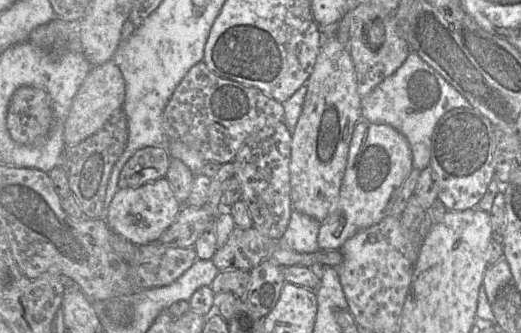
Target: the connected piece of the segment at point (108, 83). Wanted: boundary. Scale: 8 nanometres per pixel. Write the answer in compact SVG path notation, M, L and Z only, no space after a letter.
M110 60L102 65L91 67L73 99L69 115L65 122L65 145L76 145L100 130L114 112L123 109L124 100L124 77L114 61Z

